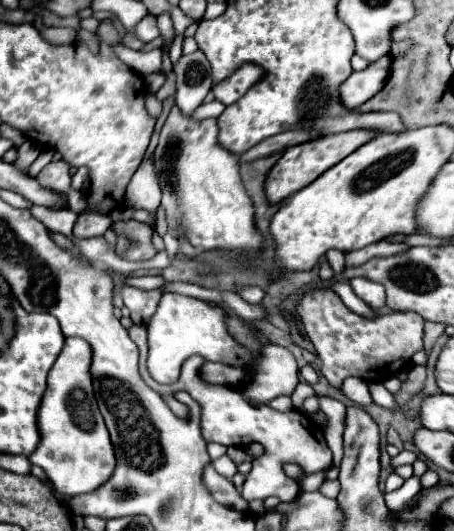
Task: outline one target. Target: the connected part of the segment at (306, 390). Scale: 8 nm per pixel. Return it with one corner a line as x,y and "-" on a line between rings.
299,383
291,395
294,408
302,411
302,405
307,397
315,395
313,388
307,383

